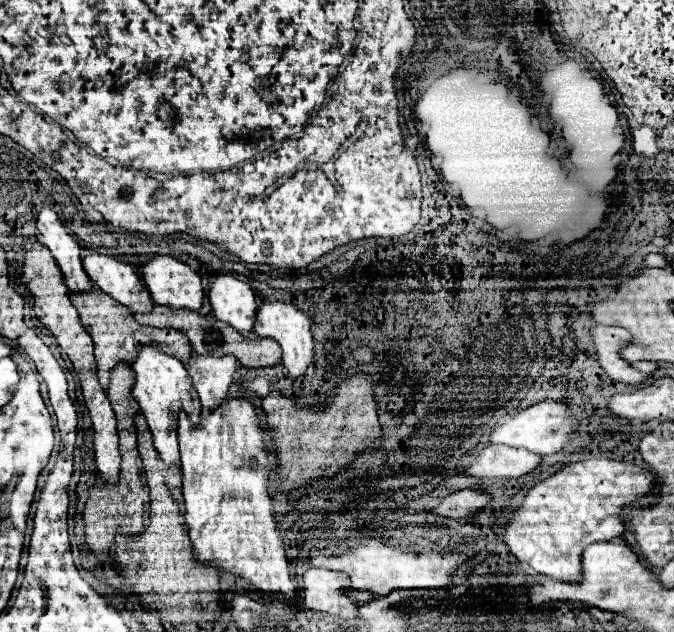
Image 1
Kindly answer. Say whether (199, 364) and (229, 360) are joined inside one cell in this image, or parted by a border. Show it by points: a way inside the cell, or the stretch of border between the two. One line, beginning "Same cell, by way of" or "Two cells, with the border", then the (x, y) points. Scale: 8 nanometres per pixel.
Same cell, by way of (214, 366)

